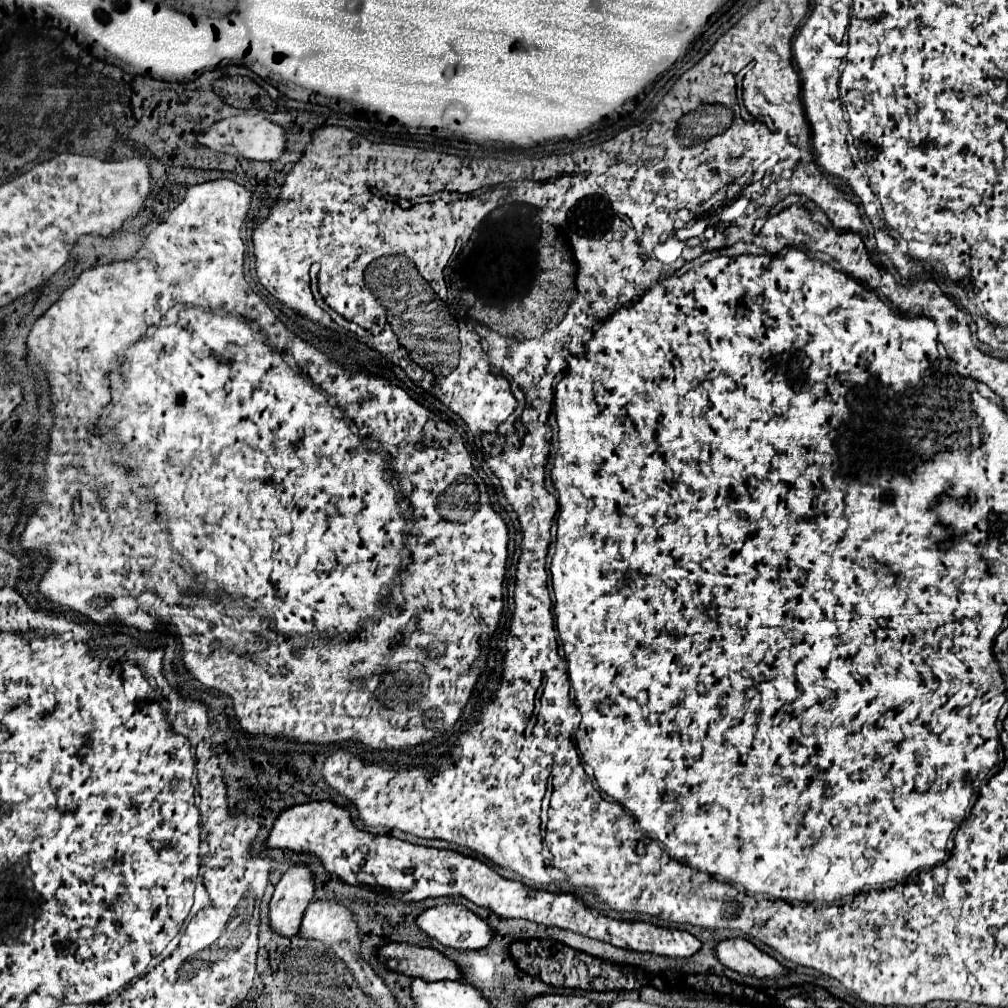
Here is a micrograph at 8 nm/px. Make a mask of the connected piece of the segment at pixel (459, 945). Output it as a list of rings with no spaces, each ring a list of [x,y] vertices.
[[[438,905],[418,917],[418,927],[446,947],[470,951],[490,945],[496,931],[464,905]]]

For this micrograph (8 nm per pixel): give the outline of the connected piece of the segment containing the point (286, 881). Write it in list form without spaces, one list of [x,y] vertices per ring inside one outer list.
[[[292,865],[276,885],[270,901],[270,923],[282,937],[300,929],[302,915],[314,897],[314,875],[306,865]]]

